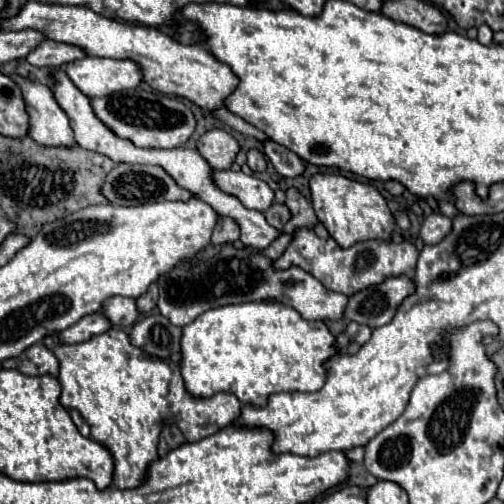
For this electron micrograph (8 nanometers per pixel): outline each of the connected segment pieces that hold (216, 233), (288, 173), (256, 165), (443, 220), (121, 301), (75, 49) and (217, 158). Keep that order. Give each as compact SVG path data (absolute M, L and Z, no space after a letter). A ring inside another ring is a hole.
M219 216L219 222L213 230L213 238L211 244L231 244L233 240L239 238L239 226L225 216Z
M269 140L263 144L265 146L265 156L271 160L271 164L275 166L275 170L285 176L285 178L297 178L305 172L305 162L295 154L291 152L289 148Z
M251 148L251 150L247 152L247 164L249 164L249 168L251 168L253 172L263 172L265 166L267 166L263 152L257 150L257 148Z
M431 214L423 220L419 235L425 244L437 244L451 232L451 226L451 218L443 214Z
M125 296L109 298L109 302L105 302L105 306L103 306L103 314L111 320L113 326L119 326L119 328L133 326L135 320L139 318L139 310L137 310L135 300L125 298Z
M45 40L41 46L37 46L37 50L33 50L27 60L29 64L35 66L47 66L47 68L57 68L75 60L85 58L85 50L81 50L79 46L69 46L69 44L61 44L55 40Z
M211 130L199 138L197 148L211 168L229 170L239 152L239 142L225 130Z

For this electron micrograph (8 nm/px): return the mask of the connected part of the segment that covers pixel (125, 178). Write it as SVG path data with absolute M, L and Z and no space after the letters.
M119 164L115 166L103 180L101 190L99 190L109 204L117 206L139 206L145 202L165 202L165 200L189 200L189 192L179 188L175 180L159 166L143 166L143 164Z

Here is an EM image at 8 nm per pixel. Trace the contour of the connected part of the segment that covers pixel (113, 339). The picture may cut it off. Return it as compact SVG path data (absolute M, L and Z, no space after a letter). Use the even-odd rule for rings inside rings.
M111 328L81 344L63 344L57 334L47 334L43 338L43 344L59 360L59 384L61 384L59 402L61 406L67 410L77 410L83 416L83 420L89 424L91 438L103 444L111 452L113 462L115 462L113 484L121 490L139 486L145 478L149 462L157 460L157 440L159 440L163 420L173 420L181 428L187 442L197 442L229 426L239 416L241 402L231 392L219 392L211 398L191 396L185 388L185 382L183 382L183 376L177 364L173 364L171 368L169 360L143 354L143 350L137 350L137 346L129 342L129 336L119 328Z

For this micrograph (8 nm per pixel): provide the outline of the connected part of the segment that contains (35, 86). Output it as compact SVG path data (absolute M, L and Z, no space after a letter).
M17 76L17 84L23 90L23 98L29 110L31 138L47 148L73 148L77 146L73 138L73 130L69 124L69 116L57 104L53 90L45 84L31 82L27 78Z

